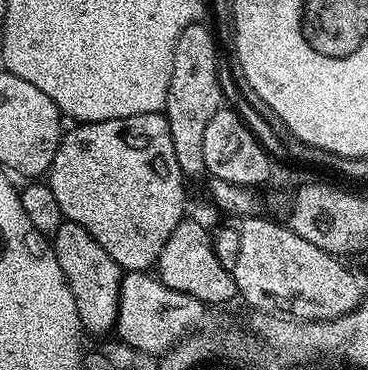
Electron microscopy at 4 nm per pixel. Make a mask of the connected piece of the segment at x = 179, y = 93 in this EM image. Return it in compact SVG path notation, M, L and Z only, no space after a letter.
M189 24L180 34L180 38L176 38L176 50L172 58L172 82L168 82L168 98L164 109L168 130L172 130L176 162L180 162L180 170L190 178L206 172L204 130L208 127L212 114L216 114L216 110L224 104L220 82L217 80L220 55L214 45L216 36L204 24Z

